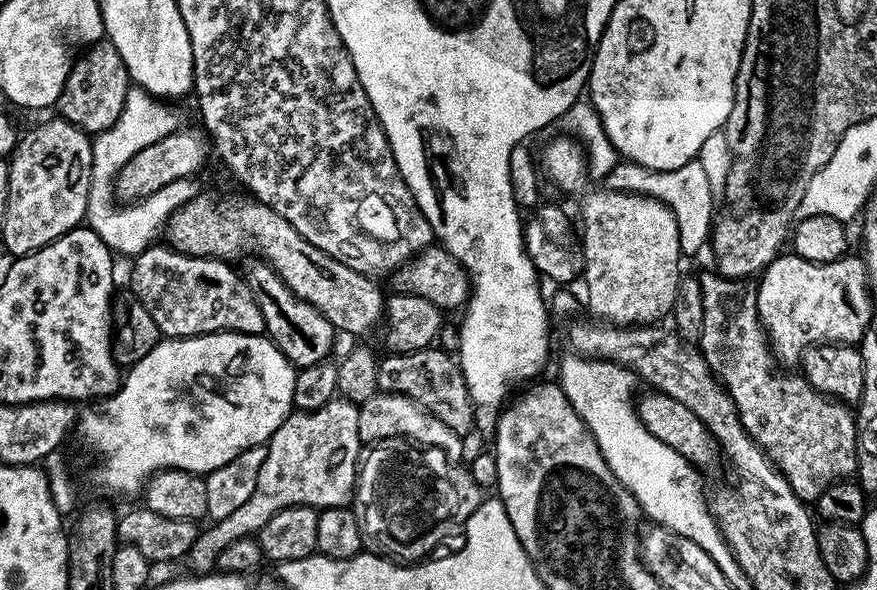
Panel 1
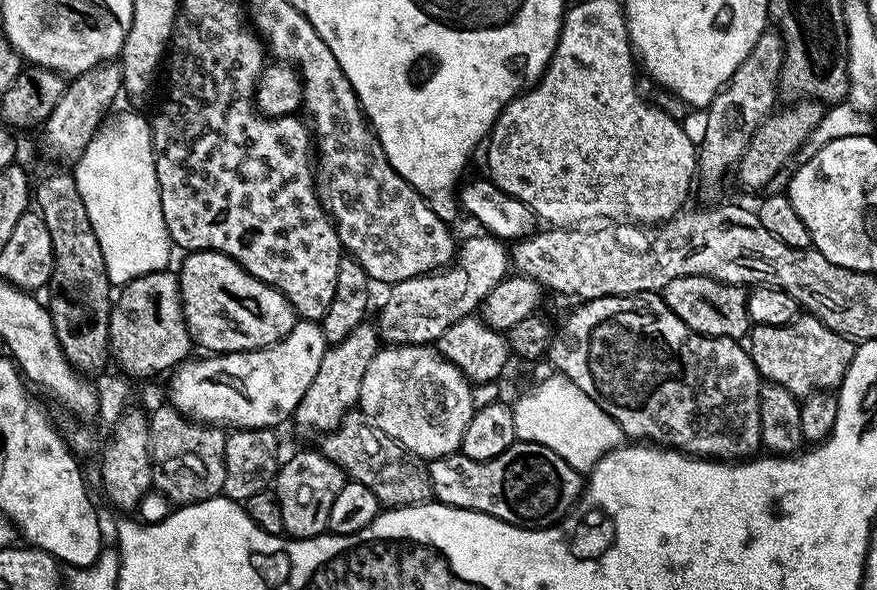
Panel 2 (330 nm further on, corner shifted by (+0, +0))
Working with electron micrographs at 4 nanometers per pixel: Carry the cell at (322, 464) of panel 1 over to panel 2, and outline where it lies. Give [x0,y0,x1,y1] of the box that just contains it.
[294,322,382,432]

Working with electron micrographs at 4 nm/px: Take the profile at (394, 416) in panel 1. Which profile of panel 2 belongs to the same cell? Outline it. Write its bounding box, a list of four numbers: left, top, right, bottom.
[359,344,473,461]

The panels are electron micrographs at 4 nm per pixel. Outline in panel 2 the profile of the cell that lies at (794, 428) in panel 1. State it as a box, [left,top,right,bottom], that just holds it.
[746,314,857,398]

